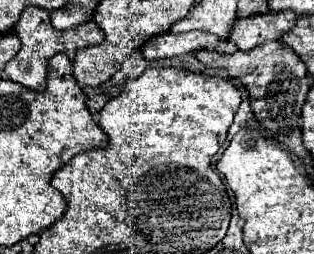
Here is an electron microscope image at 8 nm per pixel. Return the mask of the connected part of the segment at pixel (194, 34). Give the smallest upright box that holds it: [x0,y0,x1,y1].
[142,31,238,61]

